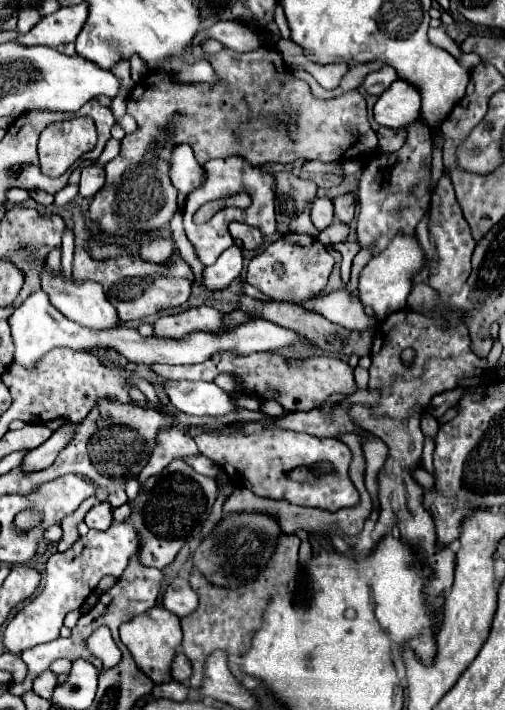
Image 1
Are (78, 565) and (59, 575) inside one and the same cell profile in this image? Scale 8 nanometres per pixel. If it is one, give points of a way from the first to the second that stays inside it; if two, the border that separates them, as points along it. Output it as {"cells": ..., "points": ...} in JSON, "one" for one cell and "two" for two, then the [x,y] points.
{"cells":"one","points":[[68,569]]}

